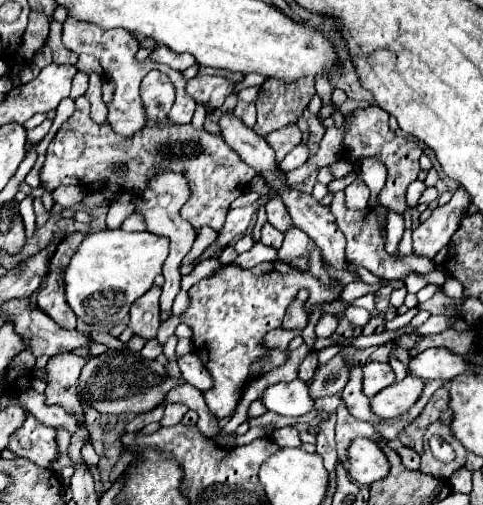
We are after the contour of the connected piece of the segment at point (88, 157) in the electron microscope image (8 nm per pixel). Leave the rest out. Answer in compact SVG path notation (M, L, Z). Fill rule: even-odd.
M149 71L145 75L141 83L141 99L147 109L149 125L133 139L113 133L109 125L97 125L89 117L89 99L87 97L75 99L77 105L75 113L61 125L61 129L55 133L55 137L49 143L45 163L39 171L41 185L53 191L61 185L87 187L95 179L105 179L105 181L119 183L129 193L133 189L135 191L133 195L137 195L141 189L145 189L147 179L151 179L159 169L167 167L185 173L191 189L191 196L185 203L185 207L181 209L181 217L187 223L191 223L195 233L199 233L201 227L213 227L215 231L219 231L225 223L229 205L255 177L255 169L245 165L245 161L241 161L241 157L219 135L211 135L205 129L193 129L193 125L157 127L157 123L163 123L165 115L169 113L173 105L173 97L175 97L175 89L165 73ZM121 163L129 167L129 175L125 181L111 171L115 165Z

